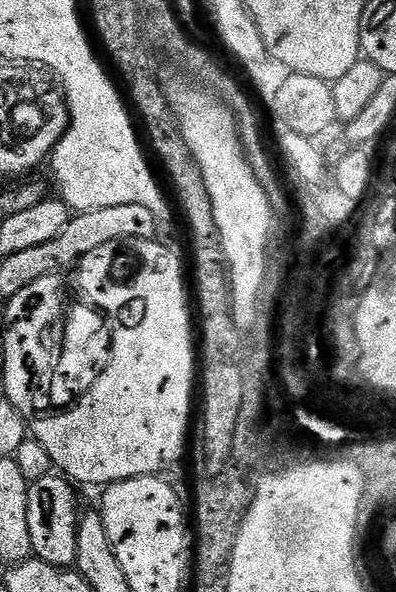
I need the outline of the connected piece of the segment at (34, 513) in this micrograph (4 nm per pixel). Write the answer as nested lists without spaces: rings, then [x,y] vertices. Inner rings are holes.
[[[53,473],[44,476],[44,480],[36,480],[28,486],[28,536],[33,557],[41,562],[47,562],[53,566],[70,568],[76,560],[76,532],[78,531],[78,498],[74,495],[75,487],[65,477],[55,476]]]

